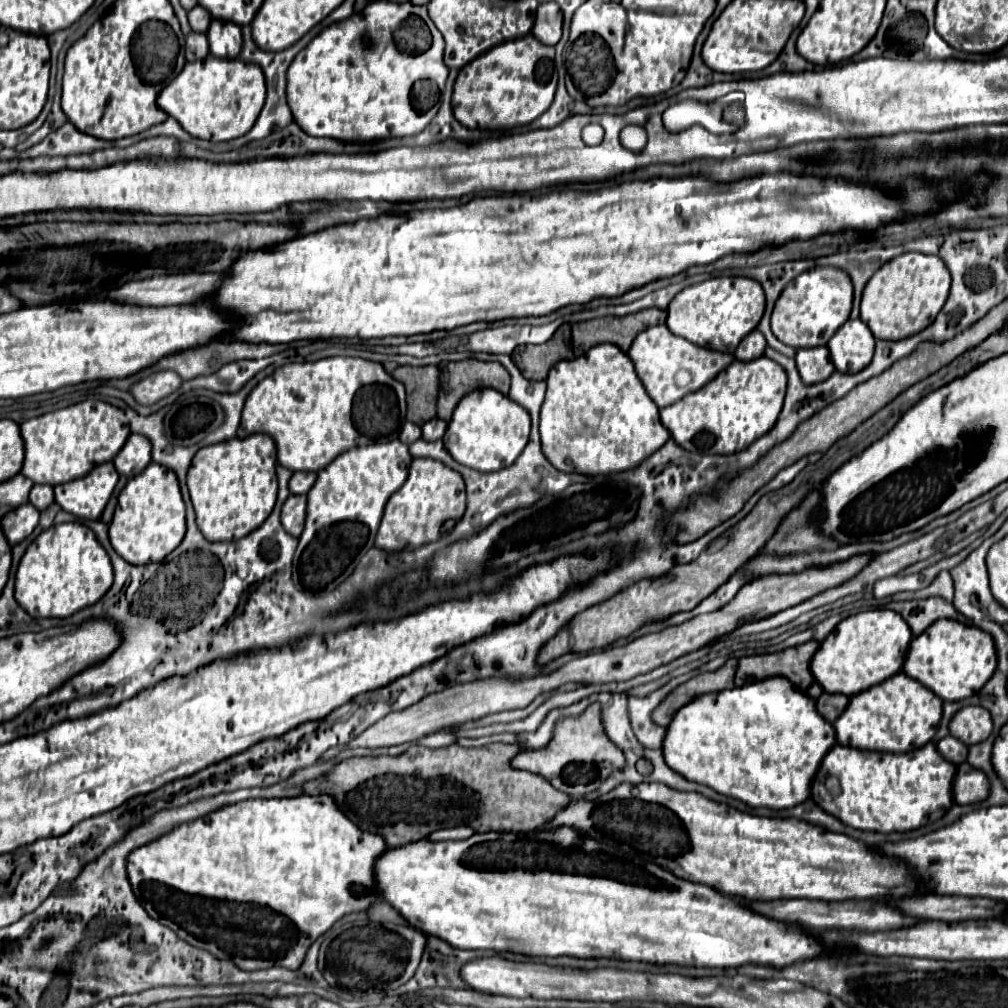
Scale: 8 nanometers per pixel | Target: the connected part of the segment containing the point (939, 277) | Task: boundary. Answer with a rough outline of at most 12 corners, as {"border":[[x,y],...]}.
{"border":[[903,253],[867,283],[875,339],[923,331],[951,287],[935,255]]}

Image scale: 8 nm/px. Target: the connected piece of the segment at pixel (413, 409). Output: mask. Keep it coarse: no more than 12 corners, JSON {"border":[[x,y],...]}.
{"border":[[401,365],[407,421],[437,415],[439,367]]}

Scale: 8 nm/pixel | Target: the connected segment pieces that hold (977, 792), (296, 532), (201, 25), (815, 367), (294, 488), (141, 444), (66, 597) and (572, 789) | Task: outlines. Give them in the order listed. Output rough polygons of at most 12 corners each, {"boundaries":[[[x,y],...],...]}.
{"boundaries":[[[969,763],[955,773],[955,803],[987,799],[987,777]],[[289,495],[281,509],[285,531],[299,537],[307,495]],[[197,5],[189,11],[189,25],[193,31],[205,33],[211,15]],[[827,347],[795,355],[803,383],[821,383],[835,371]],[[295,471],[289,479],[291,493],[307,493],[315,473]],[[131,433],[113,463],[119,475],[139,475],[151,463],[149,439]],[[81,523],[41,531],[15,573],[35,619],[97,603],[113,567]],[[599,703],[559,719],[547,747],[511,767],[569,797],[595,791],[623,753],[603,731]]]}

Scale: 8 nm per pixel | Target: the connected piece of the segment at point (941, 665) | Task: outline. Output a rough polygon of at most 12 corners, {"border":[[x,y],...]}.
{"border":[[939,619],[903,673],[943,701],[975,695],[997,667],[989,633]]}

